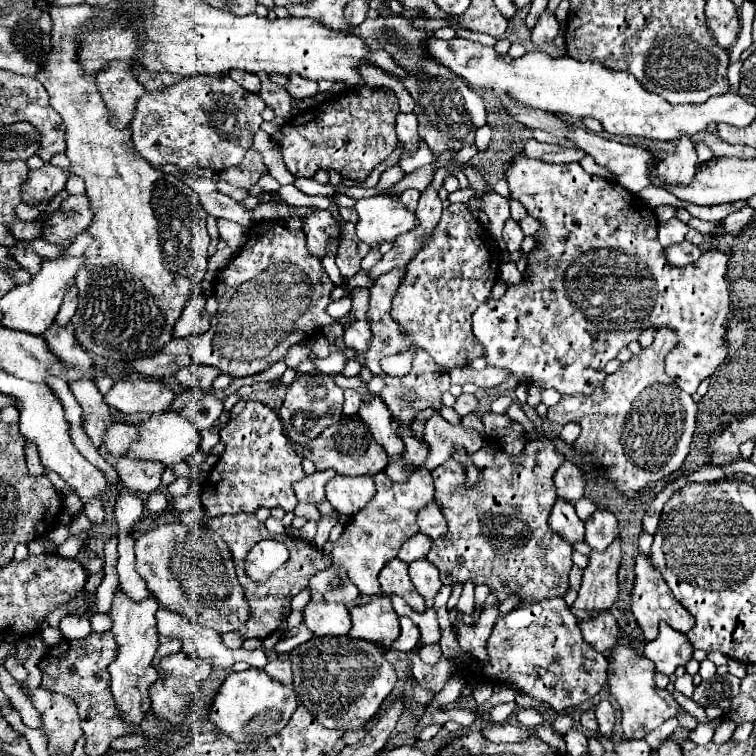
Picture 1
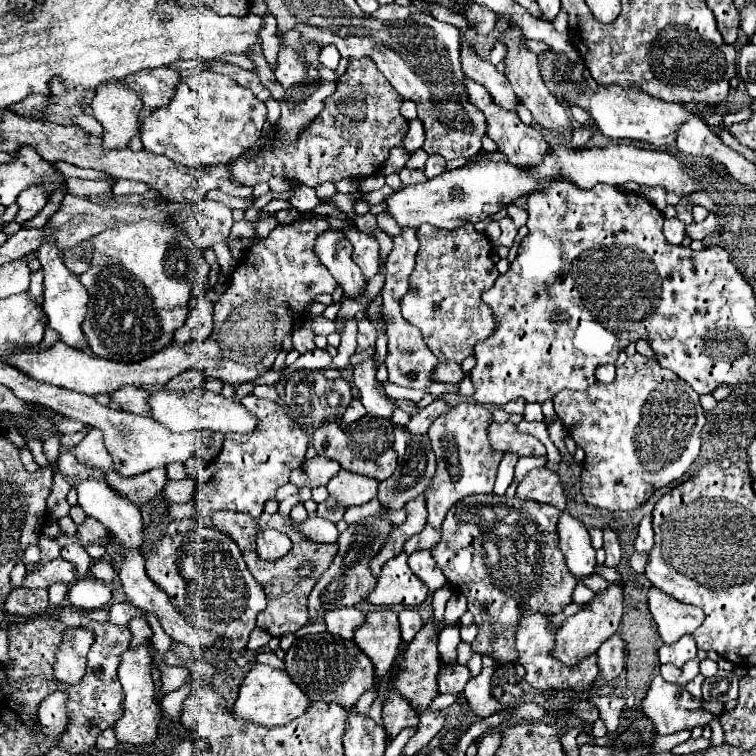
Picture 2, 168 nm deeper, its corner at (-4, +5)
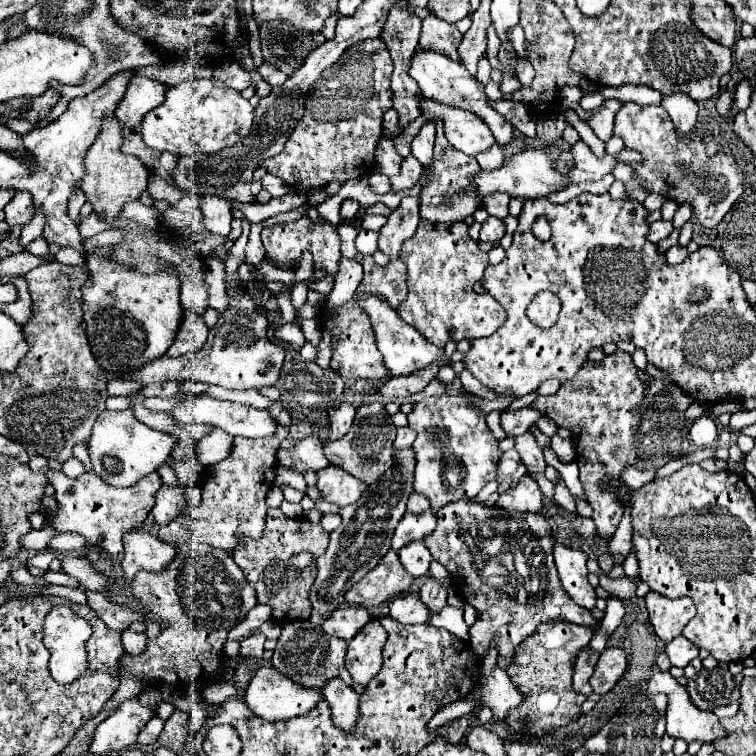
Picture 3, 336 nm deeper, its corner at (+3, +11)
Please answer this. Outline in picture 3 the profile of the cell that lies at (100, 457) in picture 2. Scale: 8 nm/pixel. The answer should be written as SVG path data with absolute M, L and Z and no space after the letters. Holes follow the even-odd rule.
M73 456L73 458L69 458L69 460L63 462L63 472L65 472L67 476L71 476L71 478L77 478L77 476L81 476L81 474L85 472L85 466L83 466L81 460L77 460L77 458Z

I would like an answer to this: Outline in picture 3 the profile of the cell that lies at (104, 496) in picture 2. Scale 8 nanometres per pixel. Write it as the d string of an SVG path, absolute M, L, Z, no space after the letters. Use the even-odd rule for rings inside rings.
M129 530L123 536L123 546L125 546L125 558L121 566L123 566L123 580L127 584L131 584L133 576L139 570L159 572L175 556L173 544L165 544L159 538L151 536L149 532L141 530Z

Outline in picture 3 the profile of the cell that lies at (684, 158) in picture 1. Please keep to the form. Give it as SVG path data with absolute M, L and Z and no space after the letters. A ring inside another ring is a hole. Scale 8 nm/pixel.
M671 94L671 96L663 98L661 106L669 112L679 138L685 138L695 130L695 124L697 124L697 104L695 104L695 100L689 100L689 96Z

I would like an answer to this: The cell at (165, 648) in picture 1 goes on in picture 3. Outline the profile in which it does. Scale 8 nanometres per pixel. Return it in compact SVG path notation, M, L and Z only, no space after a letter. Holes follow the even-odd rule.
M155 716L155 718L153 718L153 720L149 720L149 724L139 732L137 742L139 742L139 744L143 744L143 746L149 746L149 744L157 742L157 738L159 738L159 734L161 734L163 726L165 726L165 720L161 720L159 716Z

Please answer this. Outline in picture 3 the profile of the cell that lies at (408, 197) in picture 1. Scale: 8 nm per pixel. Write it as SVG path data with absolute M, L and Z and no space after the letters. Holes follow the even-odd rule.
M413 156L405 158L403 164L401 164L401 172L399 172L397 176L391 178L391 186L393 186L393 190L397 192L397 190L413 188L413 186L417 184L421 172L423 172L423 166L417 164L417 158L413 158Z

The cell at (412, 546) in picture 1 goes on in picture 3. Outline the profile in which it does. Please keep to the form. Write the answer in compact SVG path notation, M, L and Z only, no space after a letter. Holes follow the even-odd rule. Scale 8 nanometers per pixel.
M421 512L421 514L405 514L401 518L401 522L397 524L395 532L393 532L393 550L401 550L405 544L415 542L415 540L423 540L425 536L429 536L435 530L435 514L433 512Z

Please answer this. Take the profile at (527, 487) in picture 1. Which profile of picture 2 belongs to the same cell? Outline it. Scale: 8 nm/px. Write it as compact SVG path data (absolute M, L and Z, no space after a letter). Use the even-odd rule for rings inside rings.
M484 496L484 502L470 502L466 498L458 502L444 518L440 542L432 546L432 556L440 564L446 580L468 598L468 610L474 614L474 620L480 628L472 650L480 656L492 656L498 664L516 664L514 634L520 624L520 614L524 610L536 610L540 614L560 614L564 606L572 602L572 592L578 580L568 572L564 556L558 548L558 530L556 522L560 510L548 504L538 504L532 500L508 498L508 496Z

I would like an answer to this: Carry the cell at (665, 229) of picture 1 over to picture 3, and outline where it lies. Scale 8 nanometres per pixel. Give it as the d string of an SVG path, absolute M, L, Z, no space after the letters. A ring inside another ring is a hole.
M657 220L651 224L651 230L649 230L649 240L653 242L661 242L663 238L667 238L673 230L673 222L671 220Z

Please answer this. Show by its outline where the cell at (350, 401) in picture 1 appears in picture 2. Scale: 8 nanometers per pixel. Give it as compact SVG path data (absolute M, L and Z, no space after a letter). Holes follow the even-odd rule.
M352 400L350 406L346 408L346 414L342 414L342 422L344 422L344 424L356 422L356 420L360 420L364 414L366 414L366 410L364 410L362 402L360 402L360 400Z

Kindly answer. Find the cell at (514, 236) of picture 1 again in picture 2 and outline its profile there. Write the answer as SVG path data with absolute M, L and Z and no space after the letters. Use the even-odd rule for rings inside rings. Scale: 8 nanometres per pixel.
M504 216L504 218L500 220L500 230L502 230L500 238L498 238L498 240L492 240L494 250L500 248L500 246L508 246L508 248L510 248L510 246L514 244L514 236L516 236L516 232L518 232L518 228L514 226L514 222L510 222L508 216Z

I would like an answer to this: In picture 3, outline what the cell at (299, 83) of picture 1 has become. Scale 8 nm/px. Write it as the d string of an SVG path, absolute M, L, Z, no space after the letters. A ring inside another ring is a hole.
M263 60L263 64L257 68L257 72L259 72L259 74L263 76L263 80L269 82L271 86L283 84L283 82L287 80L287 74L285 74L277 64L271 64L271 62L265 62L265 60Z

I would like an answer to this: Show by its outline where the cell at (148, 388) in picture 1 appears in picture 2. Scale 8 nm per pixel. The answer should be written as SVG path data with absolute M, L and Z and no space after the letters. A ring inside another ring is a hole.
M162 388L152 390L150 398L150 410L152 418L160 424L168 426L172 432L192 432L192 430L212 430L212 432L238 432L238 434L252 434L256 430L258 418L250 414L240 402L234 402L230 398L224 398L222 394L214 394L208 390L188 390L188 392L168 392Z

